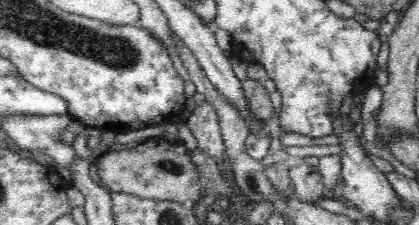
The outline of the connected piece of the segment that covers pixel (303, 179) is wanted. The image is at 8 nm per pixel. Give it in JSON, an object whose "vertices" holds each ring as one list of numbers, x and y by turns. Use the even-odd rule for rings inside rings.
{"vertices":[[301,162,289,167,290,183,293,183,294,196,303,203,317,203,317,199,323,199,323,191,326,190,324,179,320,171,311,163]]}

